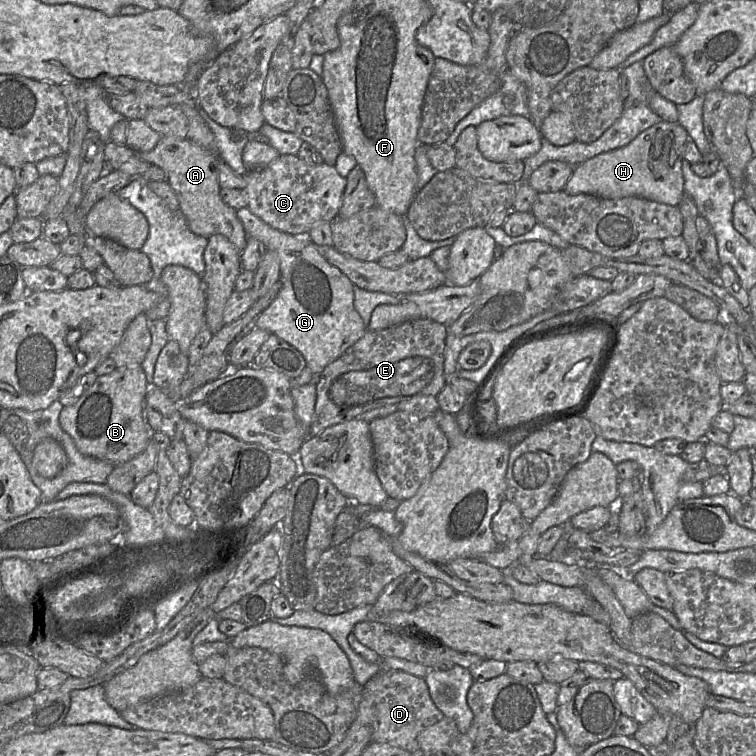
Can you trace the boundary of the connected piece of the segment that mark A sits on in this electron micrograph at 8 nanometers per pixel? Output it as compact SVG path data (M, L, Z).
M162 136L154 149L139 153L139 157L165 172L165 180L174 190L180 211L194 234L207 239L212 235L221 234L234 245L241 255L247 245L248 237L243 224L237 217L237 210L225 204L220 197L218 157L215 153L188 138Z

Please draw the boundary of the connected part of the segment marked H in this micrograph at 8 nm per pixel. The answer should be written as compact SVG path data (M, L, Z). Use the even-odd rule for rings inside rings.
M661 121L638 134L627 145L575 166L564 190L571 195L584 193L604 199L637 196L678 206L685 196L682 160L688 139L687 131L678 122Z

